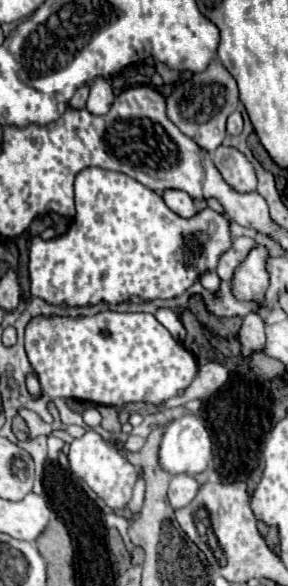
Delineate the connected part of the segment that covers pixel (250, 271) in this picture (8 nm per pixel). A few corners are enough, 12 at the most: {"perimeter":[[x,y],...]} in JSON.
{"perimeter":[[256,244],[230,280],[234,298],[260,302],[270,274],[268,248]]}

